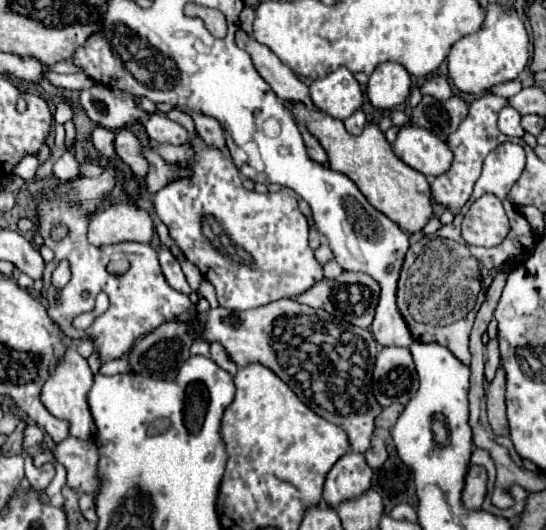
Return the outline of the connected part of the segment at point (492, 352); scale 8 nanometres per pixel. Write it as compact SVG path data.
M497 337L489 339L489 343L485 345L485 379L491 381L495 377L495 371L501 363L501 355L497 349Z

